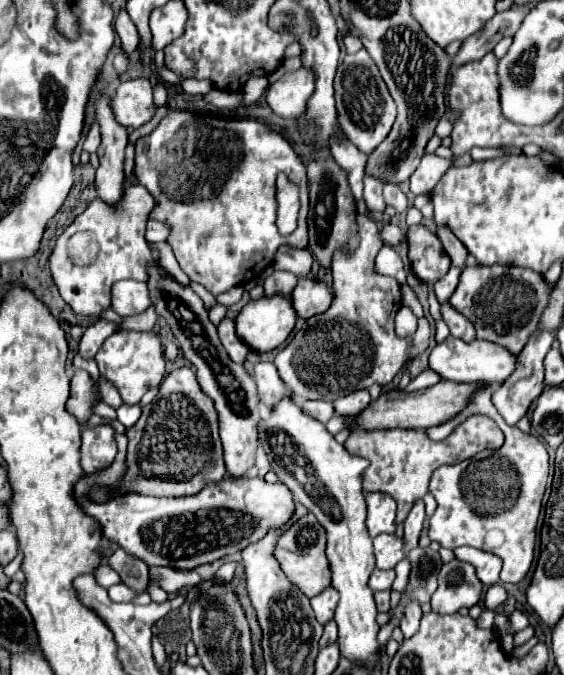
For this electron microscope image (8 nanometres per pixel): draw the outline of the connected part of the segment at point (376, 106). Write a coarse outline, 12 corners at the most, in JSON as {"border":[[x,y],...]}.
{"border":[[365,49],[337,67],[339,125],[369,155],[397,109]]}

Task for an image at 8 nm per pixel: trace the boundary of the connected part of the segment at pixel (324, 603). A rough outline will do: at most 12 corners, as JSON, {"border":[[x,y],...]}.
{"border":[[323,589],[311,599],[311,607],[321,625],[333,619],[339,593]]}

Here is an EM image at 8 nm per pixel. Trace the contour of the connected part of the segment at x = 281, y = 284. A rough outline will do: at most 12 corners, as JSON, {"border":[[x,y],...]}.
{"border":[[275,271],[263,285],[265,297],[291,295],[297,277]]}

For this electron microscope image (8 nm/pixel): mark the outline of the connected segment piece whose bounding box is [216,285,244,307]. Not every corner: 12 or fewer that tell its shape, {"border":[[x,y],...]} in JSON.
{"border":[[237,285],[218,295],[219,304],[229,307],[241,299],[244,287]]}

